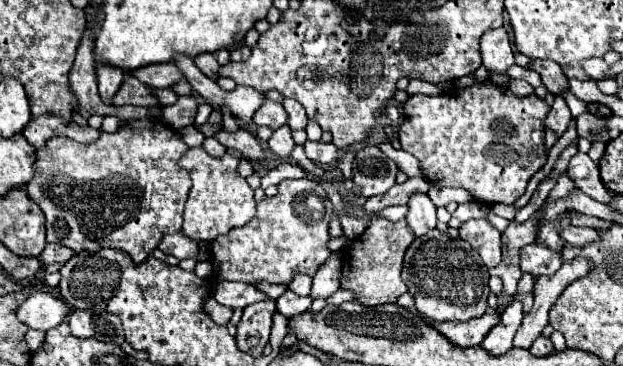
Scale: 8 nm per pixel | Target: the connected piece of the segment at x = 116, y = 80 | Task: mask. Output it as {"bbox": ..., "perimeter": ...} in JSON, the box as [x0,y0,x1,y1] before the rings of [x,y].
{"bbox":[97,66,123,104],"perimeter":[[[99,66],[97,68],[97,82],[99,82],[101,100],[105,104],[111,104],[111,98],[117,94],[117,90],[123,82],[123,72],[113,66]]]}

